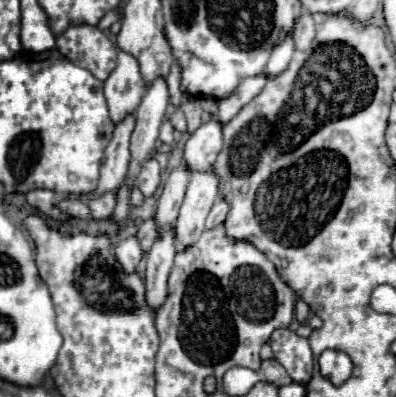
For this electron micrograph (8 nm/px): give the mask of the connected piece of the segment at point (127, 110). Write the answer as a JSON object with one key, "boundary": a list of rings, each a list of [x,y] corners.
{"boundary":[[[123,51],[119,52],[117,70],[111,72],[111,76],[105,80],[103,92],[113,124],[119,124],[135,112],[145,92],[145,82],[139,74],[136,58]]]}

